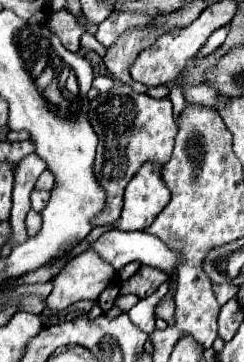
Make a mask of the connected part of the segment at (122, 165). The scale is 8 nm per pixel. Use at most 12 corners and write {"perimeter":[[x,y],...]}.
{"perimeter":[[117,83],[91,101],[95,175],[109,191],[97,227],[121,215],[123,191],[149,159],[171,157],[167,97]]}

